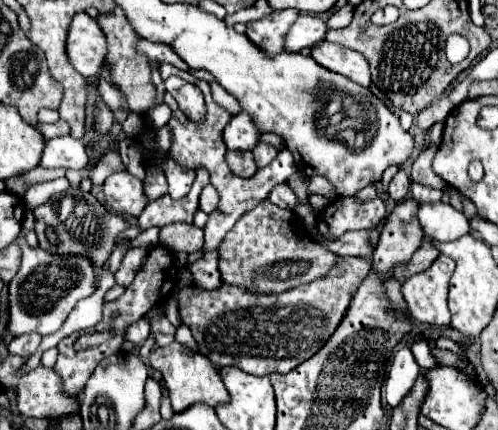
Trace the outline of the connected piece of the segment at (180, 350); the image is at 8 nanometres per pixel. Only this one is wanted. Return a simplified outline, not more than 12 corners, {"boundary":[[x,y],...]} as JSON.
{"boundary":[[172,341],[150,353],[178,413],[228,391],[210,361]]}

